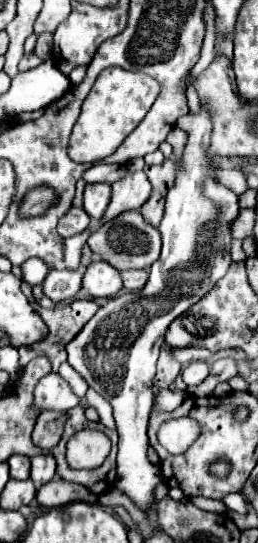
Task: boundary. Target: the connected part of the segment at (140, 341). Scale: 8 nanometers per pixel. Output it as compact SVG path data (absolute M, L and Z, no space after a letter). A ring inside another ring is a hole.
M200 108L194 116L187 114L178 118L176 128L188 132L188 144L182 156L182 168L176 172L176 184L166 196L164 218L158 226L162 234L162 254L158 262L152 264L146 286L140 292L110 298L86 322L78 336L66 344L68 364L114 408L120 436L116 488L150 512L152 526L156 526L152 490L160 482L160 468L146 458L146 428L154 404L152 378L156 374L156 360L170 322L204 298L232 264L230 224L240 212L238 196L210 176L210 168L216 166L206 158L212 130L210 114Z

